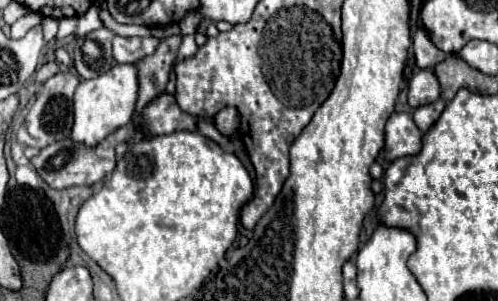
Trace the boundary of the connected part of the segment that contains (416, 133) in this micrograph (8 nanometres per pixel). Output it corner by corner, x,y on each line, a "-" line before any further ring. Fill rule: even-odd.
394,113
386,123
386,143
384,143
386,161
418,155
420,149
422,149
422,131
416,127
412,115

